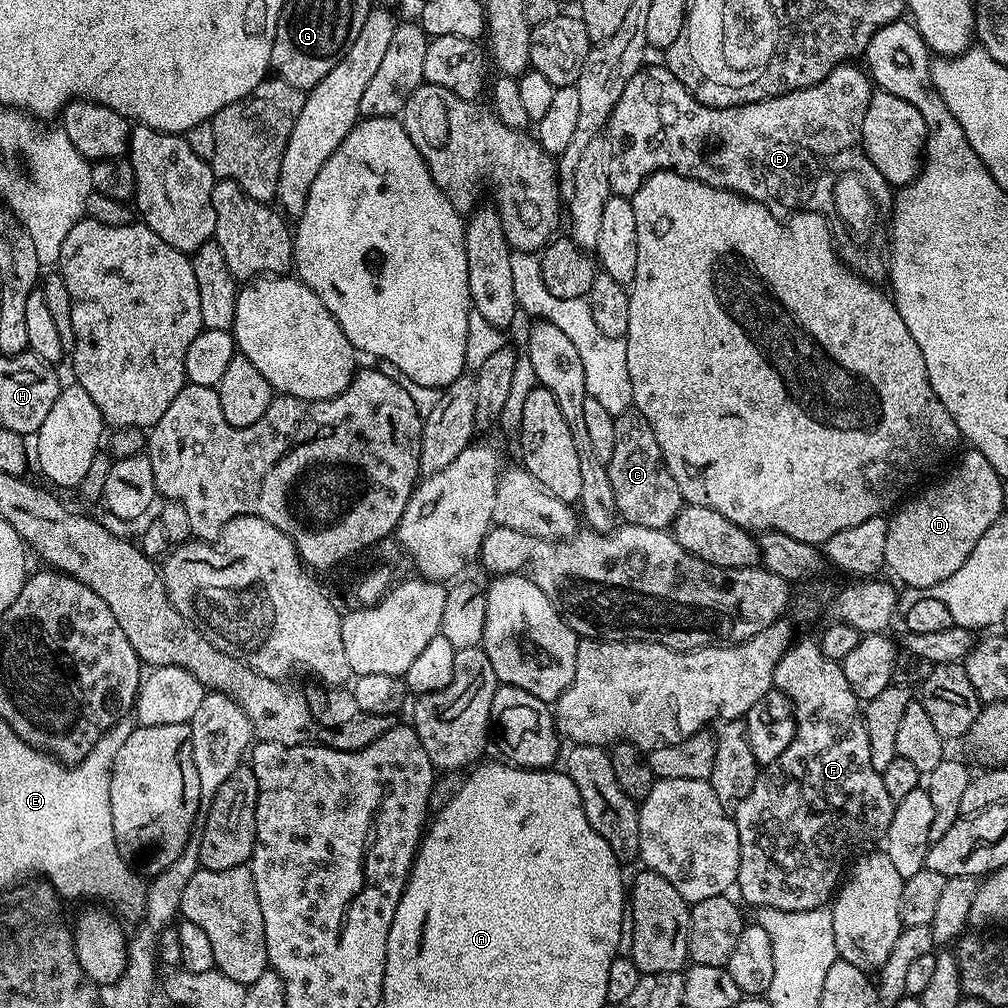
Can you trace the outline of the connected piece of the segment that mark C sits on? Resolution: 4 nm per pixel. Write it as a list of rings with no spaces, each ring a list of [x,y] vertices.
[[[635,410],[623,412],[616,417],[614,426],[614,454],[608,463],[610,486],[614,486],[616,511],[629,524],[671,529],[676,515],[686,501],[678,490],[678,482],[670,478],[666,470],[662,450],[658,450],[658,438],[646,418]]]

